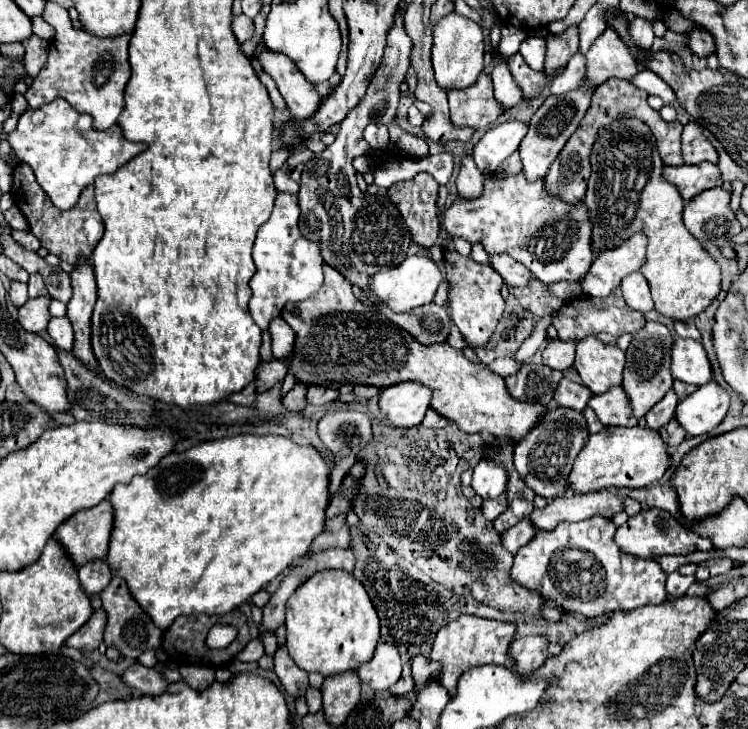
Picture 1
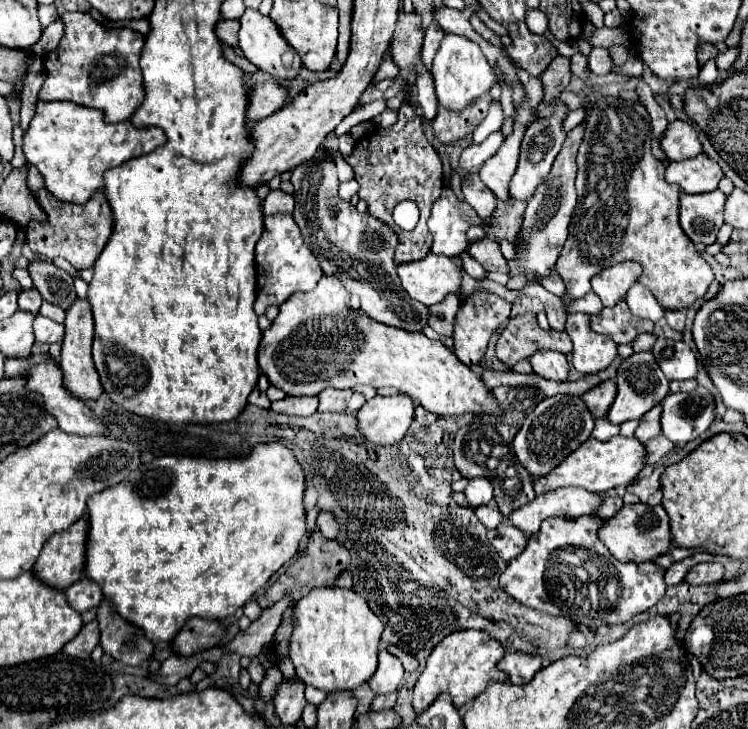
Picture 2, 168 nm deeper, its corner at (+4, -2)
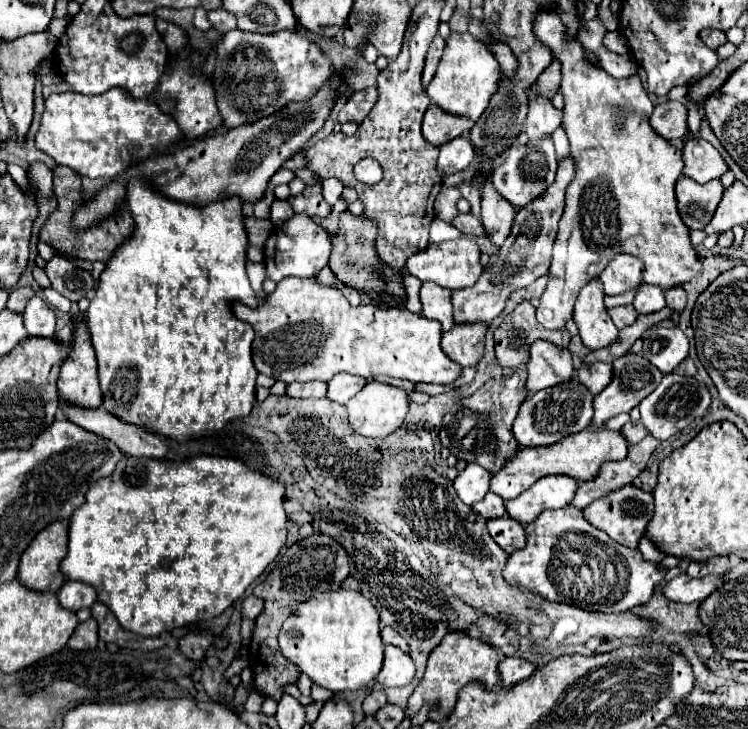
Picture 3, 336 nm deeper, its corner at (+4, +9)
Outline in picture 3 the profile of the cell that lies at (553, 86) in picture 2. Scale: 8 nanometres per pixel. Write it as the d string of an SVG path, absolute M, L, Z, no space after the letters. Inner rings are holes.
M552 60L552 64L540 74L540 78L536 82L536 94L552 100L560 88L560 78L562 78L560 76L560 62Z

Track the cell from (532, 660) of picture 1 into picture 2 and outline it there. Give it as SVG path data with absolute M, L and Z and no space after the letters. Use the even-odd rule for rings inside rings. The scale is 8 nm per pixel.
M512 651L512 653L506 653L504 659L500 659L498 667L508 673L510 683L524 685L542 667L542 657L520 653L520 651Z

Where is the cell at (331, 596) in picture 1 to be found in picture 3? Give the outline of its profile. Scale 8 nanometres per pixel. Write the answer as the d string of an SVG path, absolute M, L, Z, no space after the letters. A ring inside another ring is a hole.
M338 588L336 592L324 592L300 604L300 608L284 622L278 634L278 644L280 644L280 652L288 662L296 664L300 672L306 674L314 684L328 688L332 692L366 688L382 670L384 642L380 638L378 612L376 608L372 608L372 604L368 604L368 600L364 600L364 596L360 596L360 592L354 592L354 590Z

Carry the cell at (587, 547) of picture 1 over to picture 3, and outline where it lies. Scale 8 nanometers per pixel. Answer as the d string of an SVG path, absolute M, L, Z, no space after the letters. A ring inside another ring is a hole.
M564 506L558 510L544 510L534 522L526 526L526 546L516 550L502 572L504 580L520 590L540 594L550 602L576 604L578 608L588 608L594 612L626 612L630 608L646 604L656 586L662 582L666 570L658 570L658 564L646 562L638 550L616 544L602 530L594 528L584 520L582 510Z

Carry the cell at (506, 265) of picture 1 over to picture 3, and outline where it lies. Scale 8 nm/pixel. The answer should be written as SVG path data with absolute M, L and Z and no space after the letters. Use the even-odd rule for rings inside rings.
M458 214L456 218L454 218L454 226L458 228L458 230L466 230L466 228L476 228L476 232L480 234L482 232L482 222L478 220L478 218L474 218L472 214Z

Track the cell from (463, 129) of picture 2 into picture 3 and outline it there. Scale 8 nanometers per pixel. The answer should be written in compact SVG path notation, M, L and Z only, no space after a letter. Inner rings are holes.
M432 104L432 106L428 106L428 110L424 114L422 134L430 144L442 146L442 144L466 134L470 126L472 126L472 120L446 114L442 108Z

